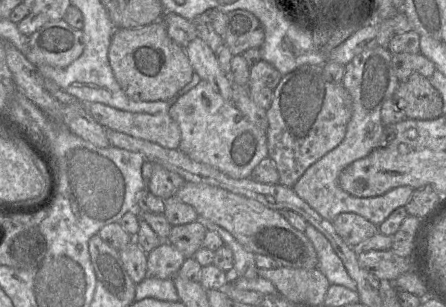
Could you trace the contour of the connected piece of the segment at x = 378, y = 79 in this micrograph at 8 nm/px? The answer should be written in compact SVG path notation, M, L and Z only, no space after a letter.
M416 31L401 32L391 38L388 48L378 45L356 55L345 65L342 84L349 92L353 103L352 116L345 137L337 147L312 164L292 188L299 198L326 220L333 221L340 213L355 213L379 226L395 209L405 206L410 200L414 192L410 186L391 189L381 196L368 198L352 196L340 187L339 175L349 164L366 157L378 147L386 146L381 108L386 100L393 98L400 83L392 68L392 54L418 54L419 43L420 35Z

